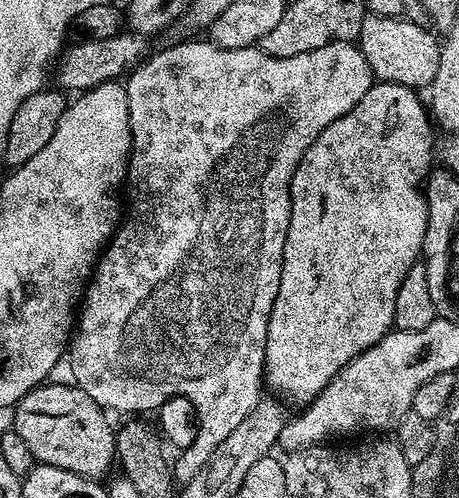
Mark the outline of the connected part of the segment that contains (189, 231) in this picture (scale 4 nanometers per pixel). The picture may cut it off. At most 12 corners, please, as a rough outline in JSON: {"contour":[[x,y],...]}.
{"contour":[[355,43],[126,76],[126,215],[70,341],[109,413],[254,410],[292,175]]}

